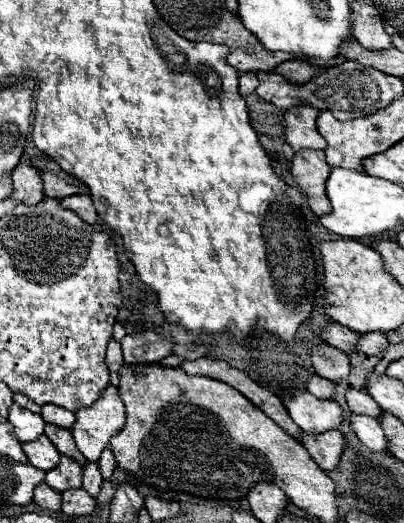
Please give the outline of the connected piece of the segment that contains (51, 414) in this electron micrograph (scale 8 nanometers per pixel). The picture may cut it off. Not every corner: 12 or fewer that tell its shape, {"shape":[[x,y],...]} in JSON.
{"shape":[[53,404],[43,406],[45,422],[67,430],[75,424],[75,414]]}

